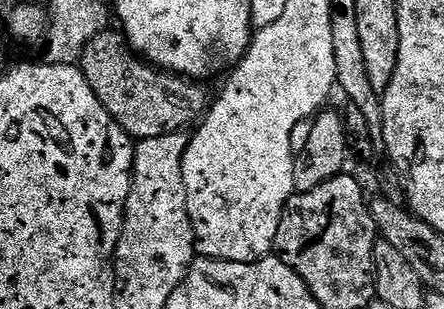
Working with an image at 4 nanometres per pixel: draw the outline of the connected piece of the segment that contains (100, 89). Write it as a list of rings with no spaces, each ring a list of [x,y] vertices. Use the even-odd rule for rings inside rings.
[[[112,32],[94,35],[94,39],[86,43],[78,62],[100,106],[136,141],[154,139],[163,133],[181,132],[188,121],[192,105],[203,110],[209,104],[210,96],[200,86],[203,84],[193,84],[191,80],[145,63],[128,44],[123,32]],[[188,101],[192,101],[192,105]]]

